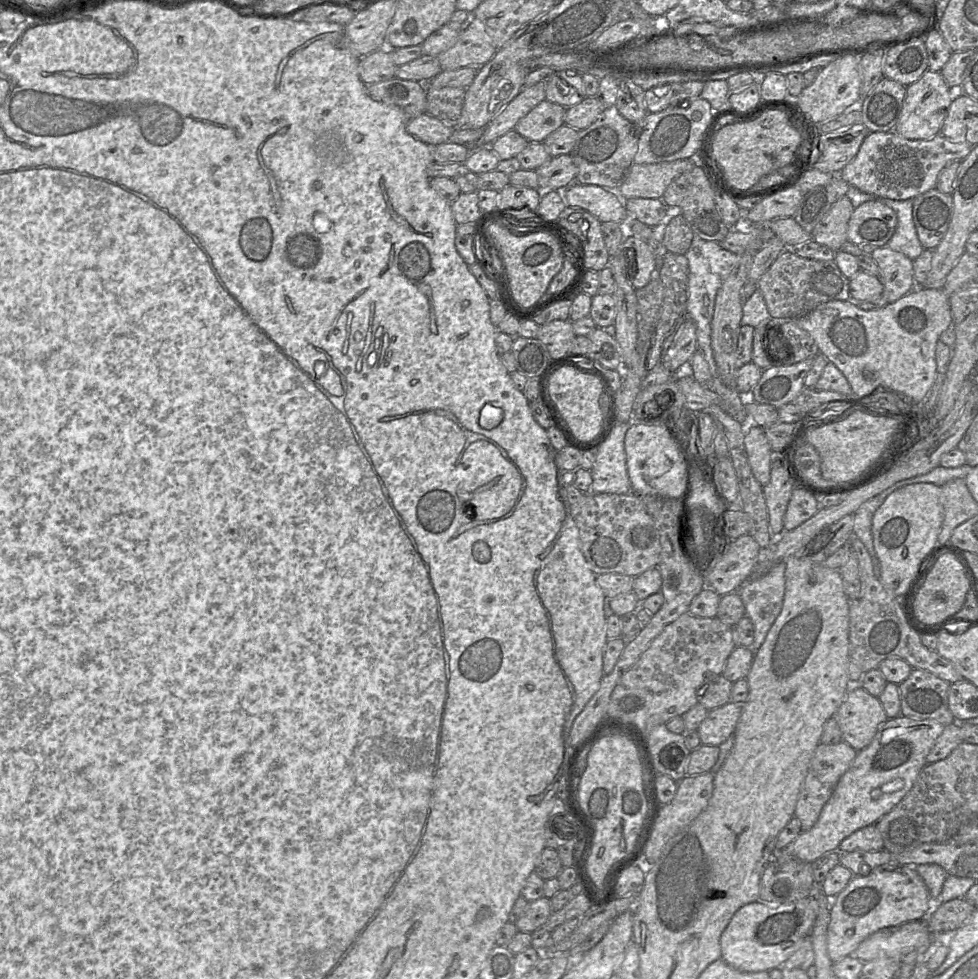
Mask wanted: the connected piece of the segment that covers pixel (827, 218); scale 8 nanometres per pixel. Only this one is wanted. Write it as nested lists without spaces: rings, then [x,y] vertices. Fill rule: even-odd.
[[[845,195],[837,200],[815,227],[811,238],[837,252],[848,241],[848,223],[853,213],[853,206]]]

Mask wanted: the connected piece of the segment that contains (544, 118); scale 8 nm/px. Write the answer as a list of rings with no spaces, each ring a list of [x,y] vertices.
[[[543,100],[526,116],[521,118],[513,130],[528,142],[543,143],[549,134],[564,123],[566,108]]]

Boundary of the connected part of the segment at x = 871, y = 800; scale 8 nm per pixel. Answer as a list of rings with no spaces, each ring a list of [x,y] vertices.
[[[899,715],[888,719],[875,734],[871,743],[857,752],[850,768],[839,779],[829,800],[822,808],[817,822],[808,831],[801,831],[798,837],[783,850],[803,862],[811,863],[828,852],[837,851],[839,844],[853,832],[875,824],[890,812],[912,788],[919,773],[927,765],[926,758],[944,725],[935,720],[917,720]]]

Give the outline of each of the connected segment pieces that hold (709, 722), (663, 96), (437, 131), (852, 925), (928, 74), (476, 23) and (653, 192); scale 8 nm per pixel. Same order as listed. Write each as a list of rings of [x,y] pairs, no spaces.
[[[729,702],[708,711],[697,732],[703,745],[719,746],[734,735],[742,713],[742,703]]]
[[[687,81],[663,84],[645,92],[647,112],[657,113],[668,107],[678,106],[687,99],[700,97],[704,83],[701,81]]]
[[[427,113],[410,118],[406,124],[410,135],[431,147],[447,142],[453,129]]]
[[[882,865],[868,875],[853,876],[848,885],[832,898],[827,932],[827,953],[836,963],[852,956],[871,934],[883,928],[924,919],[933,908],[934,899],[913,866]]]
[[[927,70],[915,83],[906,87],[901,114],[894,131],[909,140],[929,140],[940,133],[948,114],[948,109],[955,99],[955,94],[947,85],[940,72]]]
[[[474,11],[468,13],[468,20],[462,23],[456,44],[437,55],[443,70],[462,67],[479,69],[488,63],[498,50],[487,35],[482,21],[474,16]]]
[[[694,158],[655,164],[635,164],[628,169],[617,193],[623,200],[631,198],[662,199],[671,181],[693,168]]]

